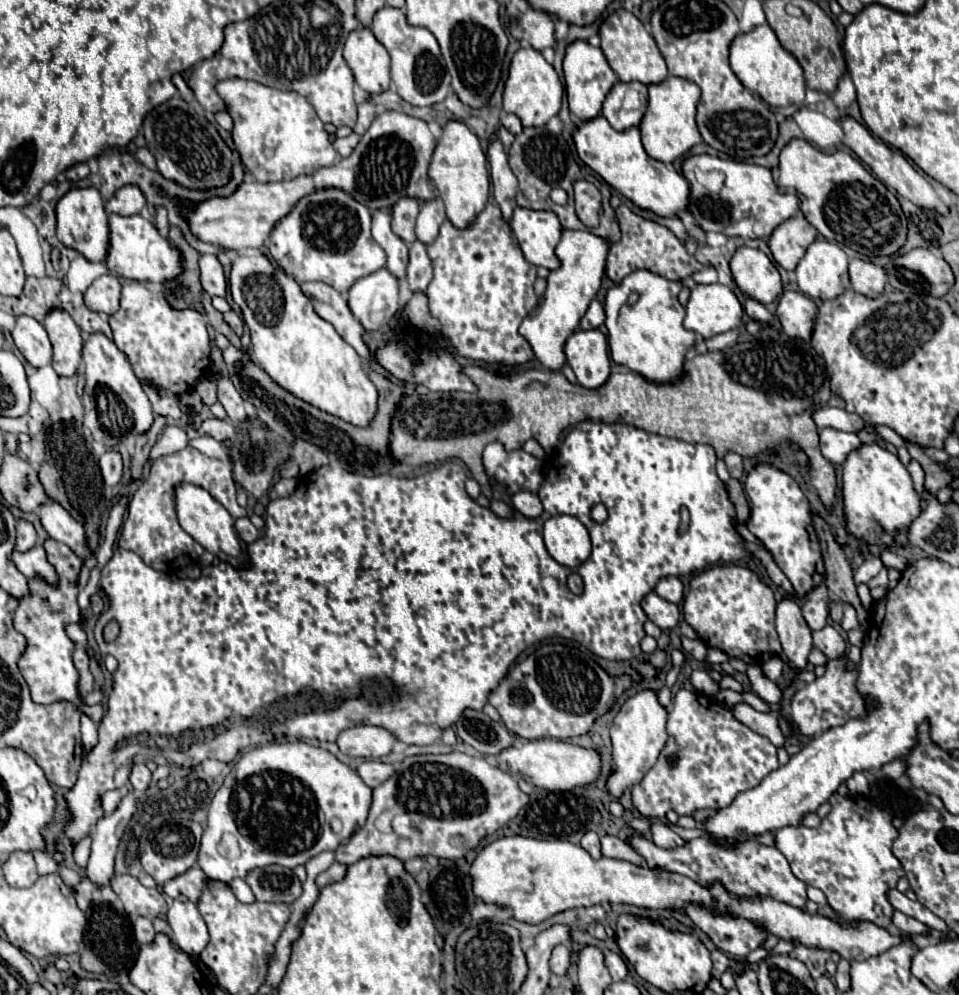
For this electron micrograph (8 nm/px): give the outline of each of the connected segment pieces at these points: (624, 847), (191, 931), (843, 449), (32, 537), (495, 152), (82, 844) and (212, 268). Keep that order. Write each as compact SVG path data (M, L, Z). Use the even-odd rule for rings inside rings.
M603 836L601 838L601 852L607 858L619 858L619 860L627 860L635 866L643 864L643 858L621 838L617 836Z
M173 900L173 904L167 910L167 922L173 930L177 946L191 956L199 956L199 952L209 942L209 932L197 906L189 900Z
M825 428L819 432L819 442L821 442L821 452L829 462L843 464L847 454L851 450L857 450L861 446L857 434L851 432L841 432L833 428Z
M21 520L21 522L17 524L17 550L19 550L19 552L27 552L27 550L31 550L35 544L37 544L37 534L35 534L33 524Z
M495 138L489 144L489 162L491 162L491 182L493 182L493 196L503 212L505 220L511 220L515 210L515 194L517 194L517 178L507 164L507 154L503 152L501 142Z
M85 836L83 840L77 842L73 856L75 856L75 862L77 862L79 866L87 866L87 860L89 860L89 848L91 848L91 836Z
M203 254L199 258L199 268L201 268L201 282L203 288L209 296L227 296L227 280L223 274L223 266L219 264L217 256L213 254Z

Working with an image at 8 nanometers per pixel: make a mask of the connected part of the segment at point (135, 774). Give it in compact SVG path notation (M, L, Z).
M135 764L129 780L131 780L131 784L133 784L135 790L145 792L149 788L149 784L151 784L151 770L145 764Z

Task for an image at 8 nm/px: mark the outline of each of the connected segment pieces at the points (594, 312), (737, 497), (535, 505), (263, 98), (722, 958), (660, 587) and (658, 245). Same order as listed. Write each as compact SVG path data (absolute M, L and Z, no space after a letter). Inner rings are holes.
M593 300L593 302L589 304L589 308L587 308L585 318L591 322L591 326L593 326L593 328L601 326L601 324L605 322L605 310L603 310L603 304L601 304L601 302L597 302L597 300Z
M729 480L727 482L727 492L729 492L729 498L731 498L731 502L733 502L733 506L735 506L735 522L737 524L743 524L747 518L749 518L749 502L747 502L747 498L745 498L745 494L743 494L743 488L741 488L741 484L739 484L739 480Z
M517 492L513 496L513 506L517 512L521 512L525 518L539 518L543 512L541 500L531 492Z
M241 78L221 80L217 84L217 92L227 102L227 112L235 122L233 142L237 152L241 154L245 168L259 182L293 180L335 164L337 152L329 142L329 134L313 106L301 94L283 92Z
M713 950L711 960L713 960L713 978L719 978L729 968L729 958L723 952Z
M667 576L667 578L661 578L655 586L655 592L667 600L667 602L673 602L673 604L679 604L683 600L683 584L679 578L675 576Z
M621 204L615 210L615 216L617 216L619 228L621 228L621 240L617 244L611 244L609 254L607 254L607 264L605 264L605 276L609 280L613 280L615 284L619 284L627 274L631 274L635 270L649 270L671 282L681 282L681 280L689 278L693 272L703 270L703 264L699 264L685 250L683 242L677 240L675 234L671 230L667 230L665 226L633 214L625 204Z

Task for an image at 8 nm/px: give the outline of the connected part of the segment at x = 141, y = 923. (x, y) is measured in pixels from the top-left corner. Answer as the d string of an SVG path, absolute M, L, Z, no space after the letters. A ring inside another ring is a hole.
M137 918L135 922L135 938L139 944L149 944L155 938L155 930L149 918Z

